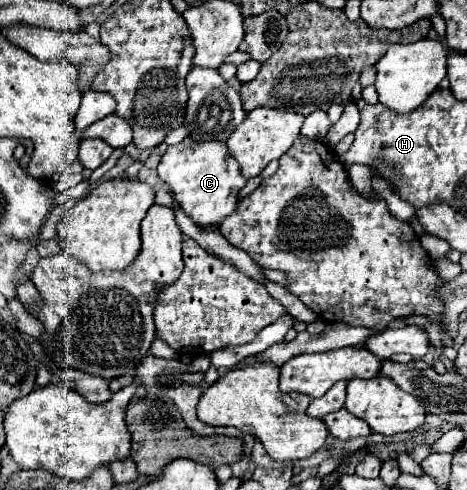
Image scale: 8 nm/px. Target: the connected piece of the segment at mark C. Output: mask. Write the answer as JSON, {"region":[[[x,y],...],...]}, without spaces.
{"region":[[[184,138],[176,146],[168,146],[158,164],[160,178],[170,186],[178,208],[186,212],[200,228],[214,228],[238,210],[238,192],[244,188],[246,178],[240,174],[238,164],[230,158],[226,144],[218,142],[194,142]]]}

